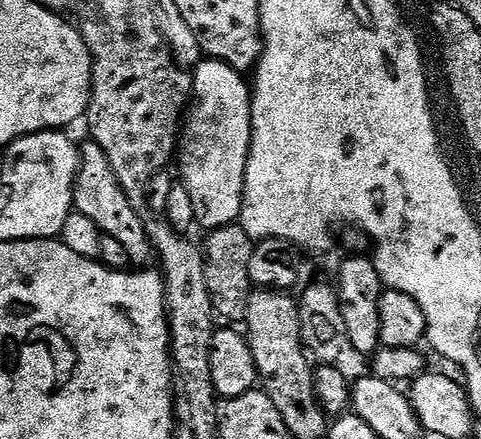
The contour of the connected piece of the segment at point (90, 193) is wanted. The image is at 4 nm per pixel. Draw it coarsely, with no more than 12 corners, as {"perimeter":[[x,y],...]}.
{"perimeter":[[81,145],[74,208],[131,259],[149,253],[147,226],[105,151]]}

